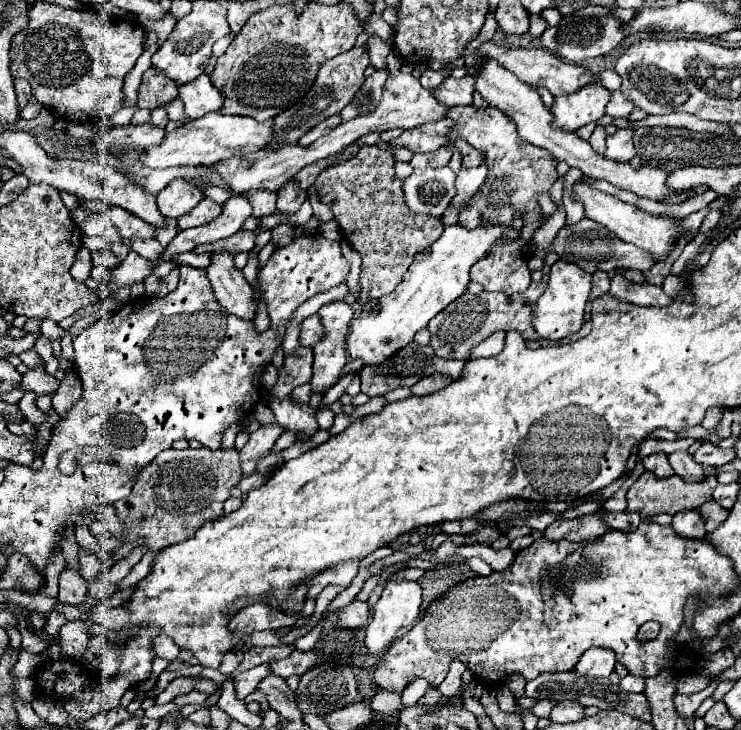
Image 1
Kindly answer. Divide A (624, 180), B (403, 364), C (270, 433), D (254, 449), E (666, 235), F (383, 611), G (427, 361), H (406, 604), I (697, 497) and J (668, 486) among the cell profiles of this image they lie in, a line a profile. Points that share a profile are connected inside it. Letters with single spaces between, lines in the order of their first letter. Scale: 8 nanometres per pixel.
A
B G
C D
E
F H
I J

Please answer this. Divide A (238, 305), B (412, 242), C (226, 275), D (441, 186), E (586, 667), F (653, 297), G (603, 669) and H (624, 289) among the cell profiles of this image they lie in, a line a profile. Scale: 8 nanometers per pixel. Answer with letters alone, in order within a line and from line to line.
A C
B
D
E G
F H

